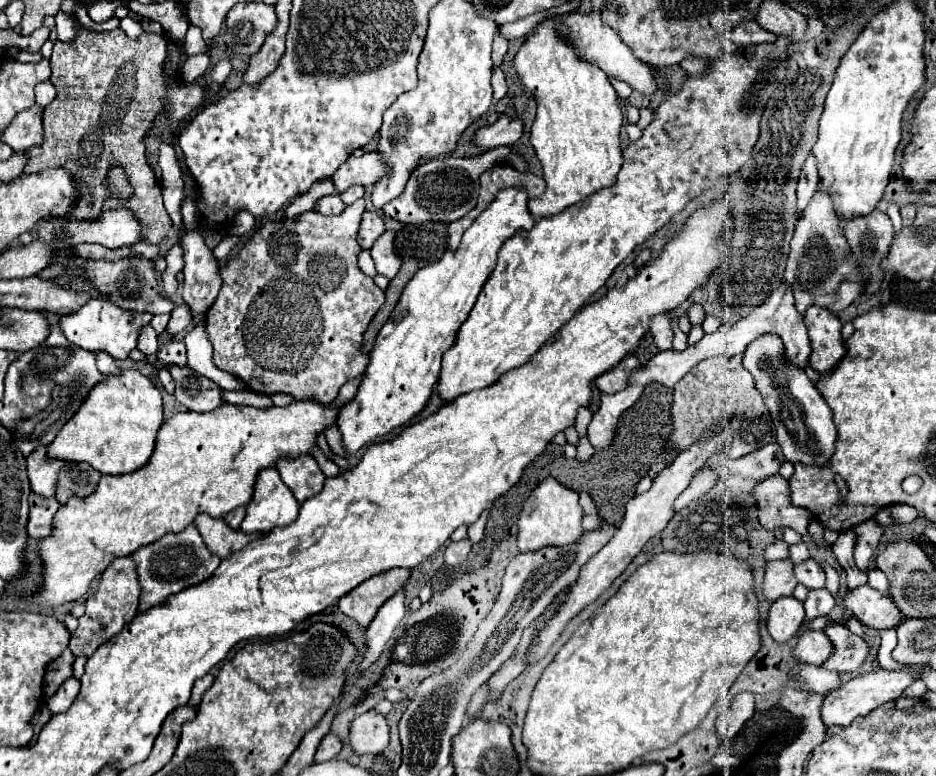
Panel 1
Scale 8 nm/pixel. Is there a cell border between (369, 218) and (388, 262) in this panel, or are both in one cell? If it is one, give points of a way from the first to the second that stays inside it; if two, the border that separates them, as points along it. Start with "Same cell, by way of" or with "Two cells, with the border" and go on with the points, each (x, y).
Two cells, with the border (370, 251), (375, 240), (386, 231)

